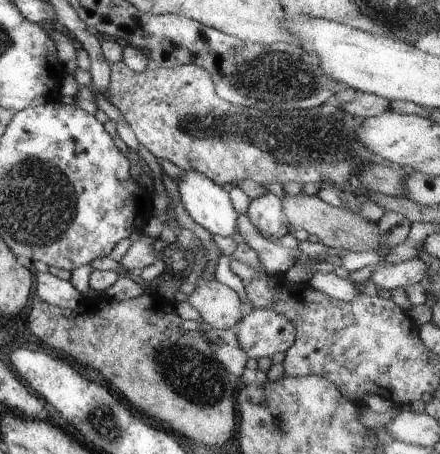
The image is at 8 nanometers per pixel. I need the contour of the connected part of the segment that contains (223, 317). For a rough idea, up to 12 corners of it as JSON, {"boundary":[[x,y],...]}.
{"boundary":[[202,280],[188,297],[204,323],[234,328],[245,308],[238,293]]}

